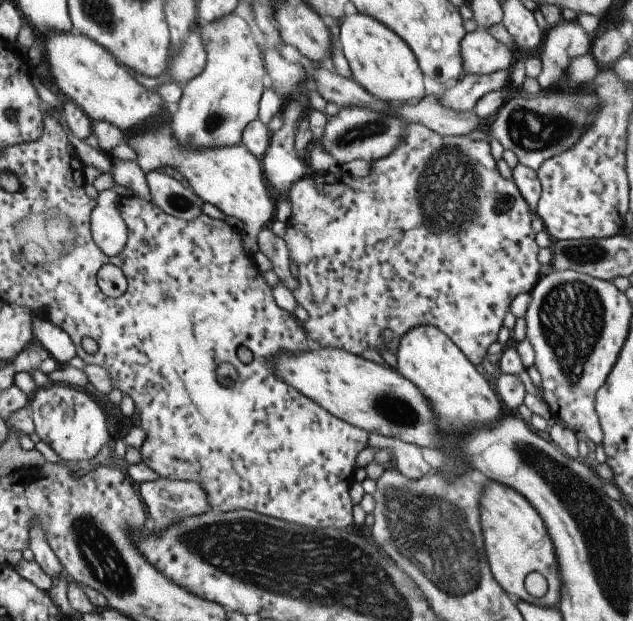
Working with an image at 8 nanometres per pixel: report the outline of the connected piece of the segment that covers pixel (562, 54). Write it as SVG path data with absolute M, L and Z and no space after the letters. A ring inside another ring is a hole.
M561 19L545 32L539 55L541 70L536 77L541 91L555 89L557 81L563 77L563 73L567 73L567 63L573 57L590 51L588 34L577 21Z

